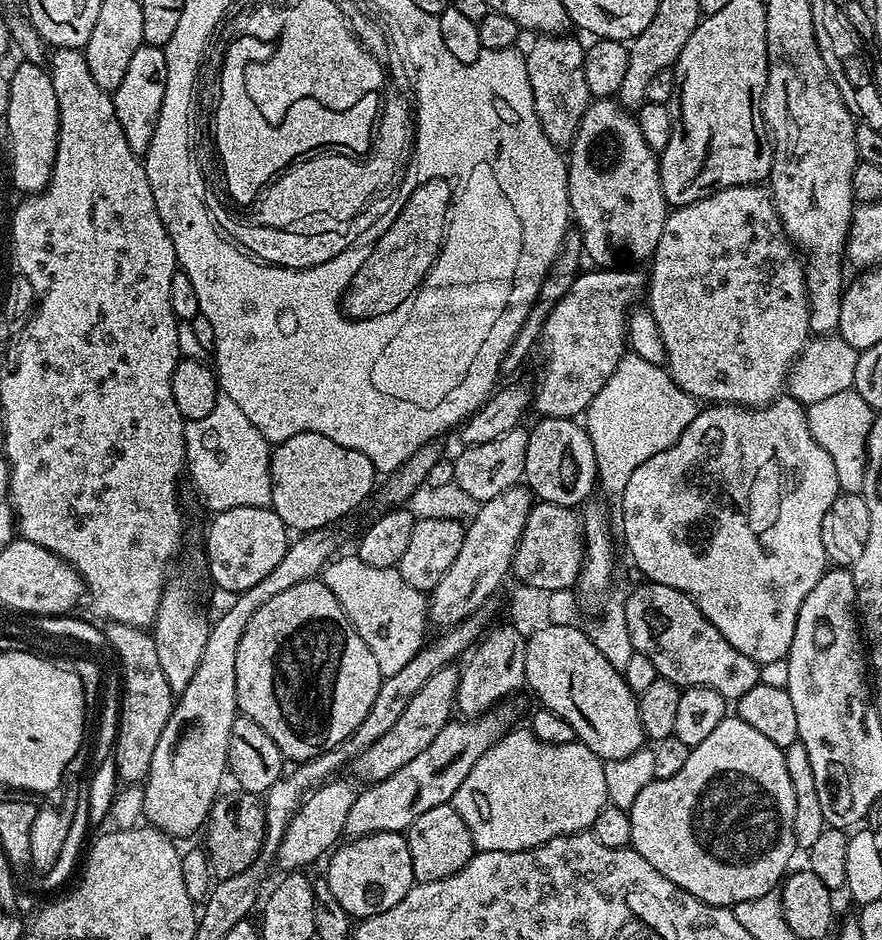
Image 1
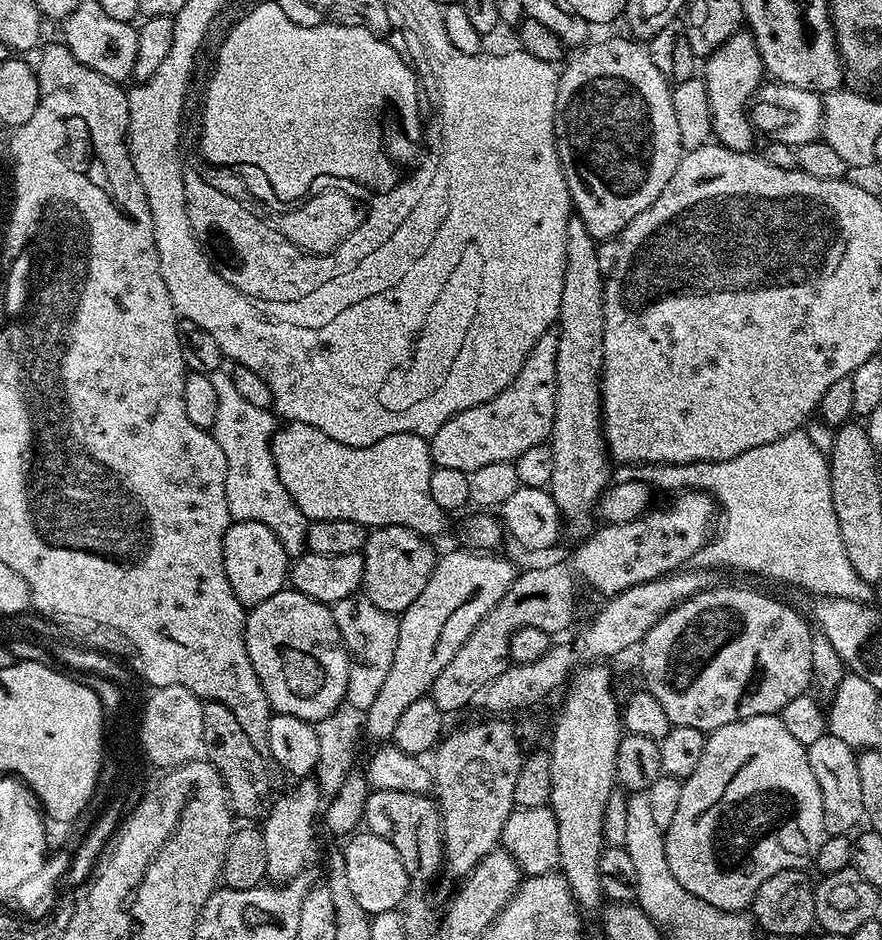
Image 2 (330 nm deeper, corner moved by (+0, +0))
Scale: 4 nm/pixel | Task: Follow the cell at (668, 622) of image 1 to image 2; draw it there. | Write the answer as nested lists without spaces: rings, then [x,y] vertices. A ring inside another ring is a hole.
[[[723,586],[708,588],[704,592],[694,594],[686,602],[674,606],[672,610],[661,616],[660,621],[640,641],[638,651],[640,651],[640,672],[644,675],[643,687],[650,694],[654,694],[654,698],[658,698],[662,710],[666,710],[666,718],[670,718],[672,725],[694,726],[694,730],[702,730],[705,734],[718,730],[730,722],[738,722],[755,716],[775,716],[783,710],[786,702],[790,702],[790,698],[805,695],[814,684],[812,678],[814,632],[809,621],[805,620],[790,605],[783,604],[782,601],[775,600],[764,592],[755,592],[752,588],[723,588]]]

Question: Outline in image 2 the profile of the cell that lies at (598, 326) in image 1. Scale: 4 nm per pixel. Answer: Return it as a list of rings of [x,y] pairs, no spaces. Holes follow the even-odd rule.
[[[550,330],[534,342],[526,362],[522,362],[522,370],[514,374],[514,382],[506,390],[494,394],[484,404],[454,414],[430,437],[433,465],[469,473],[490,462],[515,462],[530,446],[545,443],[554,426],[557,378],[558,331]]]

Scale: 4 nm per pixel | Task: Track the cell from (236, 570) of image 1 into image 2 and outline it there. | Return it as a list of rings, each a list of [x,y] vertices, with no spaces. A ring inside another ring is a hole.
[[[237,520],[228,525],[224,535],[224,565],[234,598],[248,610],[285,591],[290,580],[290,553],[284,549],[274,530],[262,526],[257,520]]]

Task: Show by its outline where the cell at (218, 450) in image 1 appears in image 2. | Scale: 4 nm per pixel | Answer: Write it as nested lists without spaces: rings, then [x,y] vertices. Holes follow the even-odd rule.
[[[231,375],[212,376],[214,390],[218,390],[218,418],[210,430],[226,454],[226,502],[233,521],[257,520],[262,526],[270,526],[290,554],[305,547],[308,539],[308,517],[298,510],[294,498],[286,494],[286,486],[278,478],[278,470],[272,453],[272,435],[278,420],[269,409],[253,406],[234,387]]]

